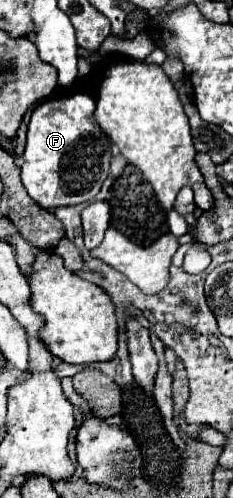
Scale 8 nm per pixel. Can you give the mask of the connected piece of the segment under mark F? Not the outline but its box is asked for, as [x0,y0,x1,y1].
[22,93,110,209]

